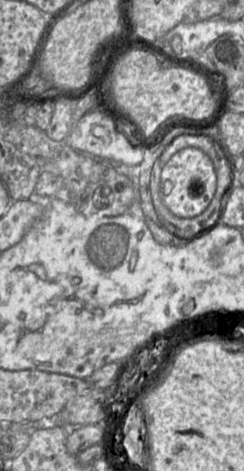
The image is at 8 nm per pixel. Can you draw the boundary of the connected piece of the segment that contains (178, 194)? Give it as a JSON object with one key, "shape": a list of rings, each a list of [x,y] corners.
{"shape":[[[184,148],[162,167],[160,193],[165,206],[177,217],[193,218],[203,213],[217,188],[216,174],[210,158],[197,148]]]}

